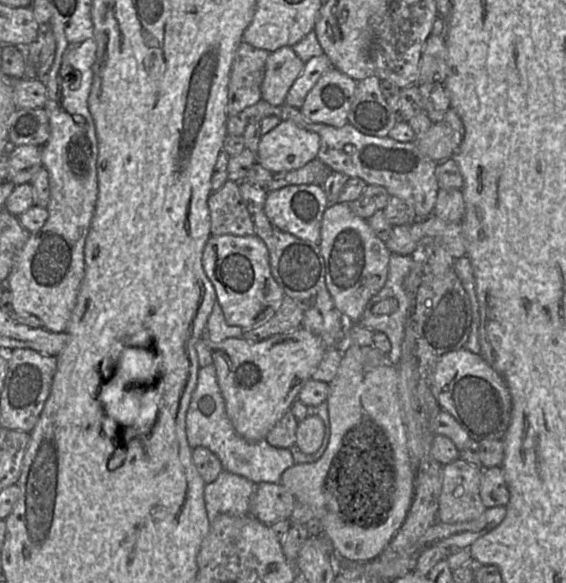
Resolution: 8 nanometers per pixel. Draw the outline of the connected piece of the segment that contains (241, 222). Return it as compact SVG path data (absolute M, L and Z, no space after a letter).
M228 179L219 190L212 191L208 207L211 235L255 235L254 221L242 198L239 182Z

